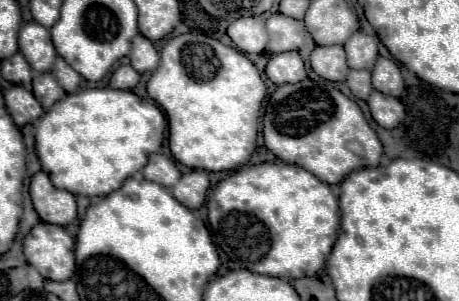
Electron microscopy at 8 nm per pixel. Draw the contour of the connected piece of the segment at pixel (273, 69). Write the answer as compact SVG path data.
M285 51L271 55L265 75L275 83L275 85L285 85L285 83L299 83L307 77L303 59L299 57L297 51Z

